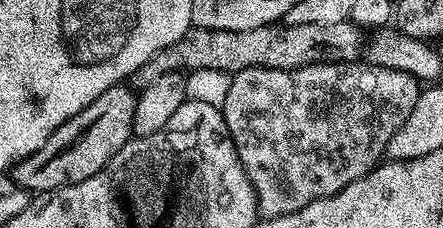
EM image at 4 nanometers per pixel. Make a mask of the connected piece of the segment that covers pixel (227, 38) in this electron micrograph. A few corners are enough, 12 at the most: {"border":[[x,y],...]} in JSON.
{"border":[[274,24],[191,28],[137,69],[159,76],[211,68],[294,70],[355,62],[362,31]]}

